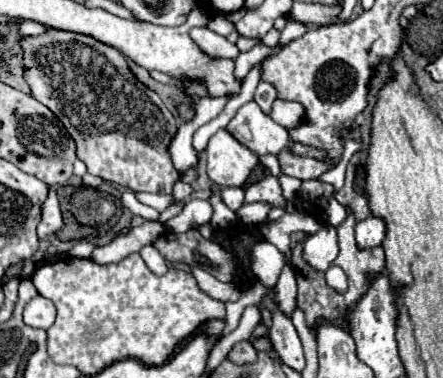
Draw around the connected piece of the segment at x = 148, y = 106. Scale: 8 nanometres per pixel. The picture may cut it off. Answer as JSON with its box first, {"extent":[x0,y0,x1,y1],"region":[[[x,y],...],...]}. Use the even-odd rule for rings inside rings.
{"extent":[19,29,179,195],"region":[[[47,29],[35,37],[23,37],[19,41],[23,49],[23,79],[31,87],[31,95],[49,107],[57,119],[65,125],[67,133],[77,145],[77,157],[87,165],[91,175],[99,175],[111,183],[127,187],[131,191],[149,191],[159,195],[173,193],[173,185],[179,179],[177,169],[169,161],[169,147],[153,137],[169,137],[177,133],[177,119],[163,105],[159,95],[145,87],[129,69],[127,59],[113,47],[79,33]]]}

